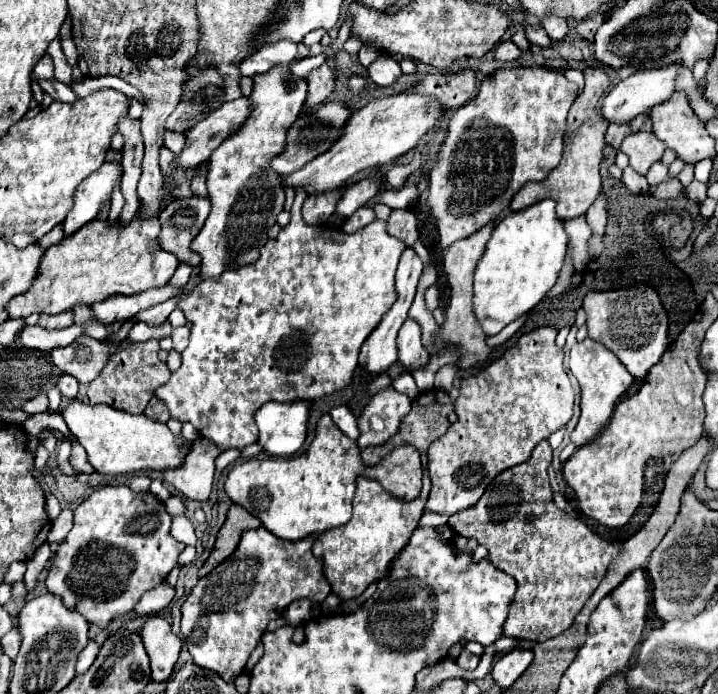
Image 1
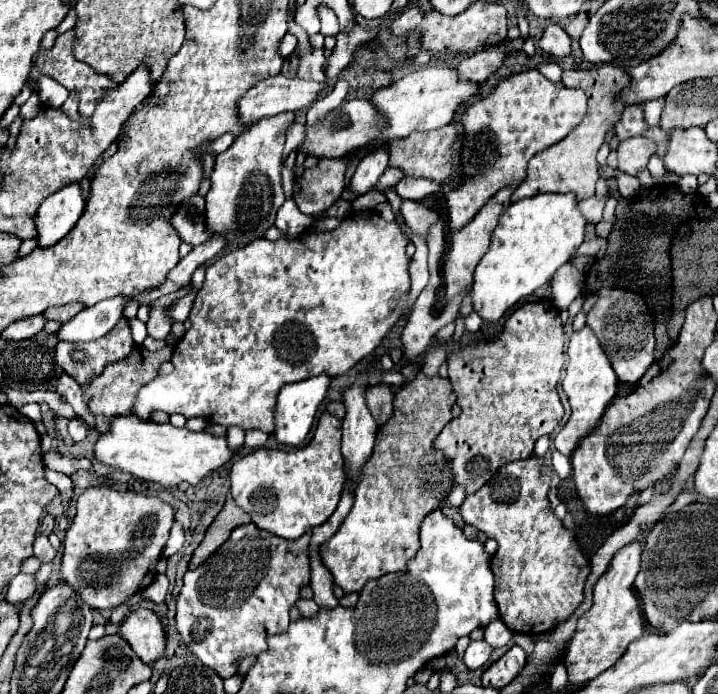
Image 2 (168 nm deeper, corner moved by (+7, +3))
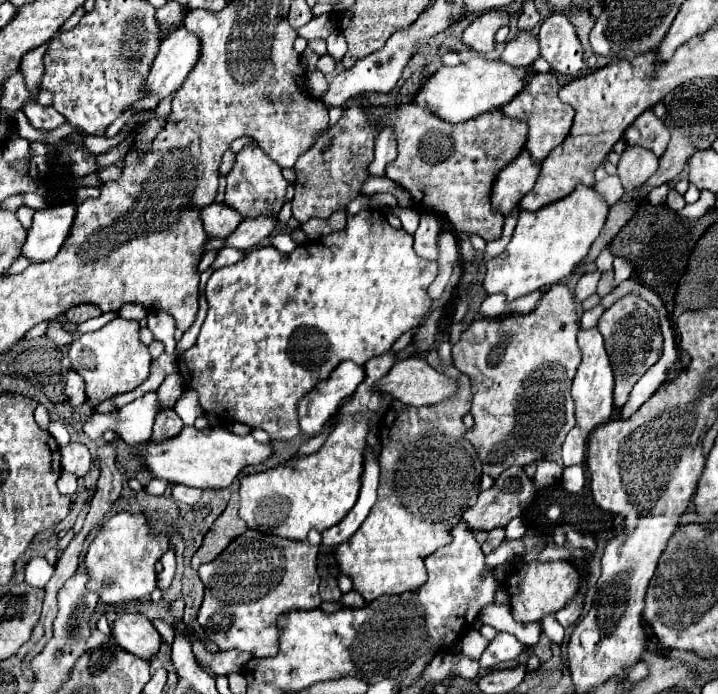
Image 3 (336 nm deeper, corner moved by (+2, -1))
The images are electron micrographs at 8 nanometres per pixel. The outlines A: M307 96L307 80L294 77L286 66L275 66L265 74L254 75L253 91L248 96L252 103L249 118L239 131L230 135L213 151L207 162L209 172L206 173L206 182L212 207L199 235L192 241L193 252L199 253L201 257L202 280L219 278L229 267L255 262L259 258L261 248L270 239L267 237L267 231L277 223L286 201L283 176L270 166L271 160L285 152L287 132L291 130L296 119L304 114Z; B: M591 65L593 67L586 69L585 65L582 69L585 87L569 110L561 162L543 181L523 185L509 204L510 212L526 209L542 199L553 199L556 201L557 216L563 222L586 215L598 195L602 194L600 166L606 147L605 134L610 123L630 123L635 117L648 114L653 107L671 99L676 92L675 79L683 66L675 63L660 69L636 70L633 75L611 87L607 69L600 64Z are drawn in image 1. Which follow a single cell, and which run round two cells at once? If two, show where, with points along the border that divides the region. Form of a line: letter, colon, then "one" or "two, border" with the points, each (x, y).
A: one
B: two, border (611, 87), (603, 94), (600, 102), (600, 110), (610, 122)

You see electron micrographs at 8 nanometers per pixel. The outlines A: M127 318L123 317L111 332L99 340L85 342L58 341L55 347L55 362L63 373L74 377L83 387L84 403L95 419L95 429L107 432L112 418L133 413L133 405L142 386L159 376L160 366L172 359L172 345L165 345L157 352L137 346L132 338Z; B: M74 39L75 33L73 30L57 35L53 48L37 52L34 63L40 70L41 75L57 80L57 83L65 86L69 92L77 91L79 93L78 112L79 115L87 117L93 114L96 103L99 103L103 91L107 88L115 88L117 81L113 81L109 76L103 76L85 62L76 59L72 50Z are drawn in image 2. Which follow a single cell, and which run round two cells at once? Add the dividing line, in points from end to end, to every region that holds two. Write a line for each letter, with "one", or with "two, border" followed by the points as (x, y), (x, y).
A: two, border (136, 345), (122, 359), (109, 362), (101, 372), (83, 387)
B: one

